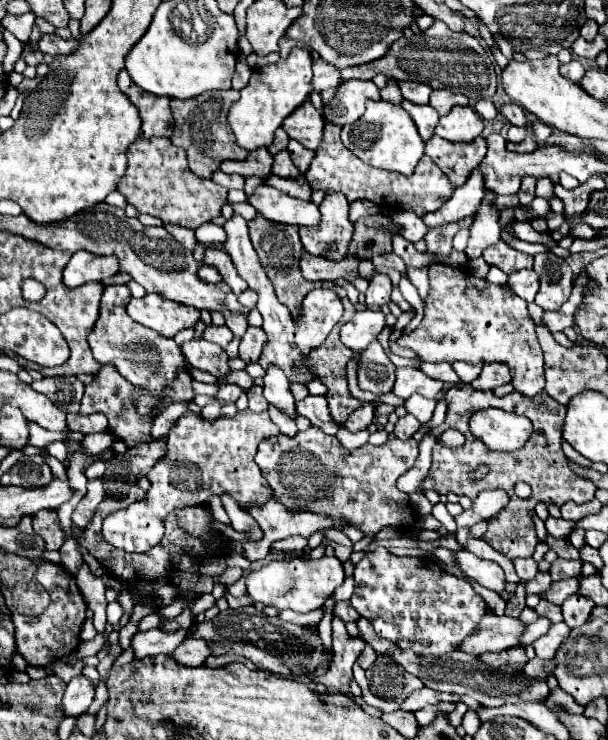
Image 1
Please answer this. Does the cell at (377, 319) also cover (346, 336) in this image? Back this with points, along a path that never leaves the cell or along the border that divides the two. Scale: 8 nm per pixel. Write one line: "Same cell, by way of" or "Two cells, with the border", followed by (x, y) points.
Same cell, by way of (360, 329)

